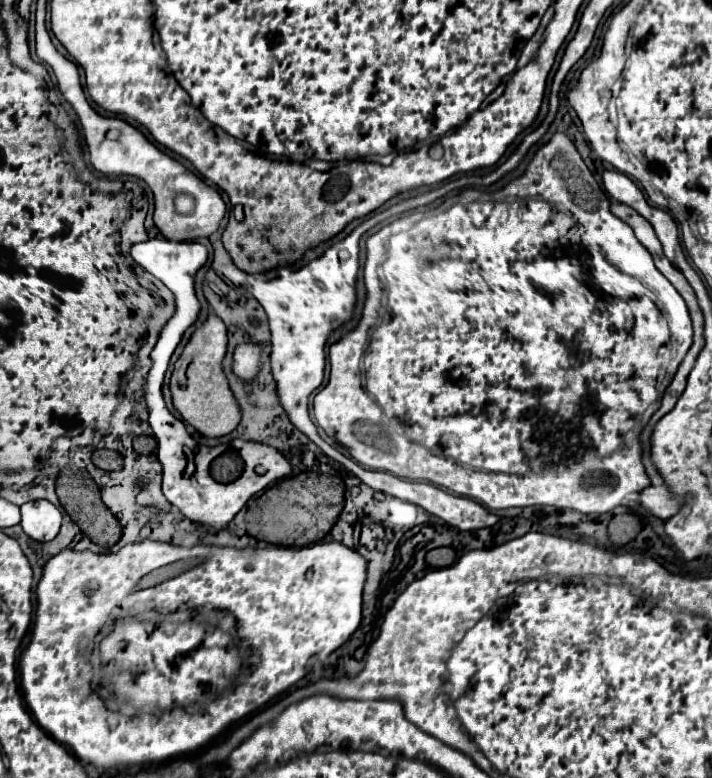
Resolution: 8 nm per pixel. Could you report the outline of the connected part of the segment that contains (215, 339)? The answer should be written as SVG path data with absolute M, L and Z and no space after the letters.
M209 311L207 319L197 327L187 341L183 353L179 355L177 363L173 365L171 373L171 399L173 407L181 413L181 417L195 427L205 437L223 437L231 433L239 419L239 407L233 399L233 393L229 389L227 377L221 369L221 361L227 351L227 329L221 317L217 317L213 311Z

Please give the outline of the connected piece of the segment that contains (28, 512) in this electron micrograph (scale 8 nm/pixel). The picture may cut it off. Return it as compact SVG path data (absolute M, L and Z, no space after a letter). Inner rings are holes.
M41 499L21 505L21 527L35 541L51 541L61 527L61 511Z

